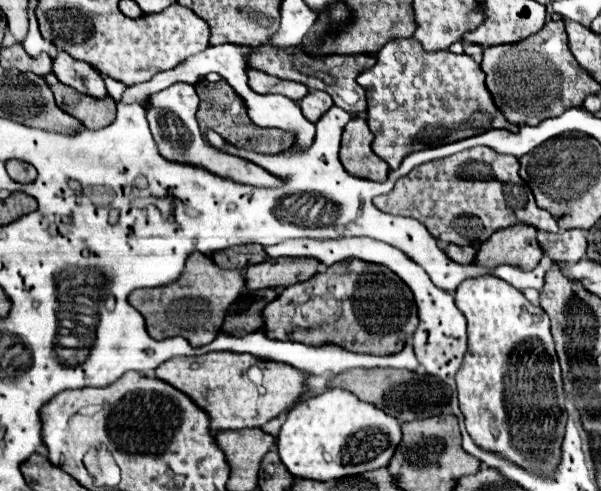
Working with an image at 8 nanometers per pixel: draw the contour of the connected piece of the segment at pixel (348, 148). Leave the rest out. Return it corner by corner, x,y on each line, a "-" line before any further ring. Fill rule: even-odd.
350,118
342,134
340,162
354,176
384,182
390,168
382,158
372,152
372,140
374,134
370,132
368,122
364,118

